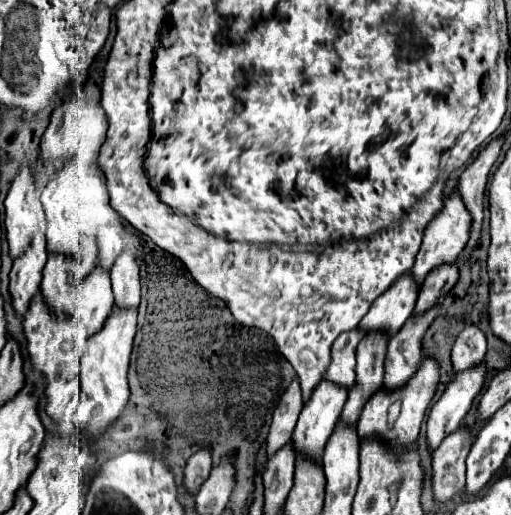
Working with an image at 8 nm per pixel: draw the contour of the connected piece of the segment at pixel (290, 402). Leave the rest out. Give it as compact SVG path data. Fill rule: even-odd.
M291 380L291 384L287 386L285 394L281 396L275 412L273 412L273 422L271 422L271 430L267 436L267 454L269 458L275 454L275 450L279 450L293 434L293 426L299 418L299 412L303 408L301 402L301 386L295 380Z

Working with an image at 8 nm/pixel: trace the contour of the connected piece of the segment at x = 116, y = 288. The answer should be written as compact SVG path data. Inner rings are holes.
M123 252L111 270L113 294L117 306L139 306L139 264L133 252Z

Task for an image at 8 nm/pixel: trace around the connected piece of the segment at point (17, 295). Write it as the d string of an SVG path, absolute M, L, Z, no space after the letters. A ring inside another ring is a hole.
M39 234L37 238L33 238L33 246L29 246L29 250L25 250L25 254L21 254L21 258L17 258L13 262L13 270L9 274L11 284L11 296L13 296L13 306L17 310L19 316L25 314L29 300L37 294L39 284L41 284L41 270L47 262L47 250L45 250L45 234Z

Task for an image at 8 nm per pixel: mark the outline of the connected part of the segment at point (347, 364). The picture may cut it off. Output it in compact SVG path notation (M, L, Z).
M355 326L353 330L339 334L331 348L331 364L327 368L325 380L339 382L343 386L353 386L355 382L355 348L361 340L361 328Z

